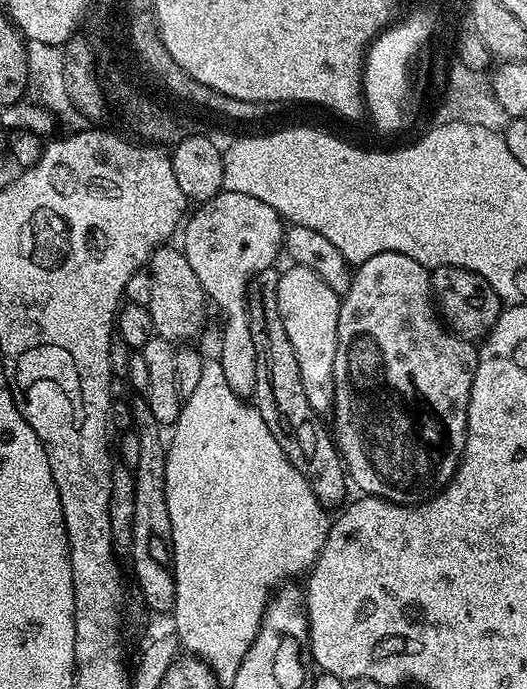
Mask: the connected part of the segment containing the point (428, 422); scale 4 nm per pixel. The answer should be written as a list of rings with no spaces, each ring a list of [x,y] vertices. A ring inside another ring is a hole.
[[[397,252],[374,254],[366,262],[355,265],[352,281],[342,294],[340,313],[338,314],[338,354],[334,354],[334,402],[332,412],[336,416],[334,439],[340,450],[340,459],[351,483],[369,496],[380,496],[383,500],[393,500],[396,504],[419,504],[421,500],[430,500],[444,489],[452,480],[460,458],[464,454],[464,443],[468,433],[468,403],[470,390],[476,373],[478,348],[471,340],[464,340],[442,323],[438,309],[432,298],[432,278],[429,269],[424,268],[414,258]]]

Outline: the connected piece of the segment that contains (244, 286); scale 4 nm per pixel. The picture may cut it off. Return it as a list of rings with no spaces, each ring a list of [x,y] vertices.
[[[225,190],[214,199],[203,201],[197,208],[200,209],[196,213],[193,211],[183,225],[182,251],[197,274],[207,299],[213,305],[216,303],[225,316],[218,359],[226,370],[226,382],[230,382],[230,388],[238,395],[248,398],[255,393],[258,374],[254,338],[250,338],[248,286],[258,273],[277,263],[276,255],[282,252],[286,224],[274,206],[266,206],[266,202],[250,198],[250,194]]]

